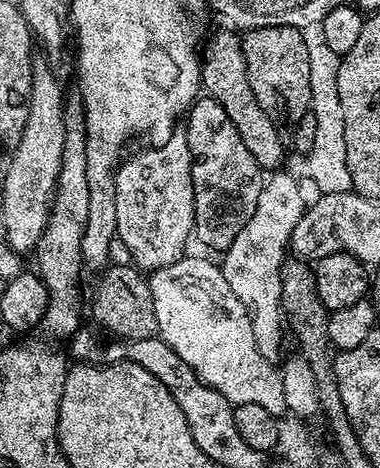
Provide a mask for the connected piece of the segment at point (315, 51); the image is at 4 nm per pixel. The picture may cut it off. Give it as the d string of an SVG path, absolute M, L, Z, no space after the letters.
M322 40L309 45L309 88L311 109L309 113L317 120L317 137L313 148L305 155L305 162L311 169L311 182L324 194L350 194L351 173L345 160L345 112L341 112L341 100L337 96L337 68L341 55L333 52Z

